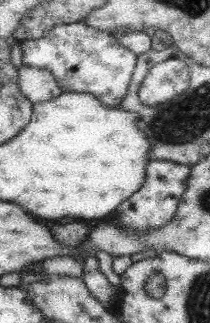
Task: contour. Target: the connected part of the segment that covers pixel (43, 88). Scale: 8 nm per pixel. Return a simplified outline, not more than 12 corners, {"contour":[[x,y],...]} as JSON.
{"contour":[[24,64],[20,88],[33,103],[65,92],[52,72]]}

